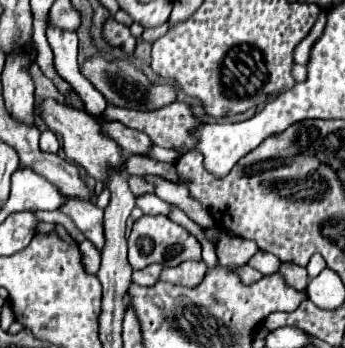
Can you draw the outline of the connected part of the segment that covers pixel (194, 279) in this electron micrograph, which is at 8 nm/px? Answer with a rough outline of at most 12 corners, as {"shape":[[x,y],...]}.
{"shape":[[186,261],[164,269],[160,281],[196,287],[208,267],[204,261]]}

